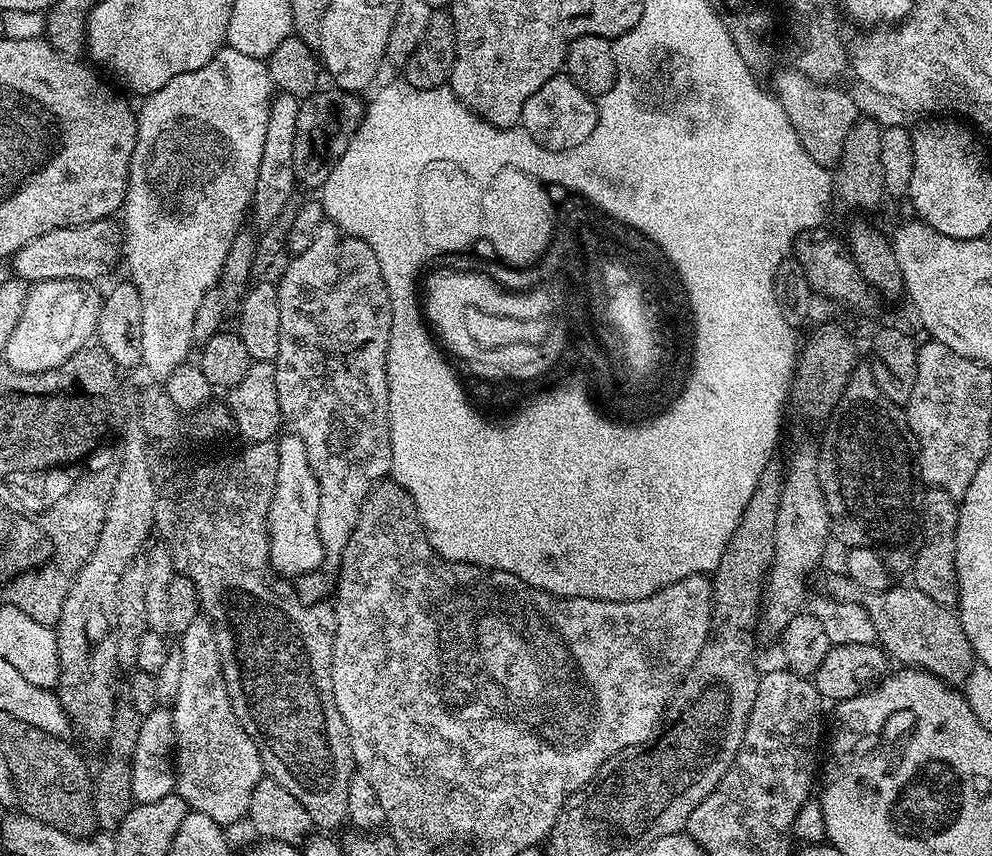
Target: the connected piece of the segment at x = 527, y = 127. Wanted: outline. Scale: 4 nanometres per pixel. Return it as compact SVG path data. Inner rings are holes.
M557 74L538 86L538 90L530 94L530 98L526 98L520 124L523 131L532 135L534 142L544 148L561 152L590 138L596 125L596 105L597 101L578 90L578 86L574 86L574 82L566 74Z

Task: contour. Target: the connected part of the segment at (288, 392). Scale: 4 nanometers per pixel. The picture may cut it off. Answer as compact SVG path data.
M331 222L318 226L314 242L283 265L276 289L278 310L282 314L278 354L274 361L278 402L282 406L283 423L292 427L289 428L291 435L306 442L306 458L310 458L310 468L314 470L314 478L318 478L318 536L322 538L324 551L322 570L295 577L294 596L304 604L318 604L333 595L334 577L339 573L346 542L350 542L350 534L354 534L360 507L370 490L392 471L388 389L390 294L382 278L382 266L378 266L378 258L374 258L374 250Z

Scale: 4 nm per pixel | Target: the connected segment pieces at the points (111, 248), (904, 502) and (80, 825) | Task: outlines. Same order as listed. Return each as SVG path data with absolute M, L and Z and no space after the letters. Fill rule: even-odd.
M111 219L90 222L82 226L70 226L69 228L55 228L46 234L38 234L26 246L22 246L10 258L10 268L19 279L37 284L43 280L86 280L96 282L99 276L104 276L119 261L122 256L122 232L119 227L112 225Z
M858 366L852 372L852 377L846 382L846 390L842 390L842 398L833 408L826 427L828 429L825 430L820 444L818 443L818 478L826 498L828 516L832 519L831 535L834 537L835 543L837 540L838 543L844 544L843 547L845 549L865 548L866 550L874 550L878 554L878 558L882 558L882 562L886 562L889 573L907 573L911 569L914 558L920 549L920 514L918 505L922 495L922 481L918 475L920 447L910 430L910 426L906 422L905 409L899 404L890 402L890 398L886 398L886 394L882 394L882 390L878 390L878 382L874 382L874 374L871 367Z
M12 716L12 765L16 799L22 812L66 834L86 837L97 831L92 801L93 773L68 740L46 734Z

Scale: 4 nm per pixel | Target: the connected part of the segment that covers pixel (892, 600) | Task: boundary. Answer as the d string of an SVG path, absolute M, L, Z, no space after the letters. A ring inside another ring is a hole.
M906 584L906 586L890 586L886 589L886 591L882 592L872 592L869 599L867 599L867 614L870 616L870 620L872 620L872 624L874 626L875 634L876 634L876 640L877 643L880 644L880 646L883 648L883 650L889 655L889 657L896 661L898 660L898 664L905 666L905 667L918 667L923 669L925 672L932 673L936 677L938 677L941 681L943 681L945 684L951 686L951 687L961 687L966 678L970 674L970 670L975 667L976 665L976 659L973 654L973 648L970 646L970 640L966 638L966 632L962 628L962 624L959 619L959 615L953 610L950 609L947 605L940 604L934 599L929 598L926 596L926 594L923 594L920 590L915 588L914 586Z

